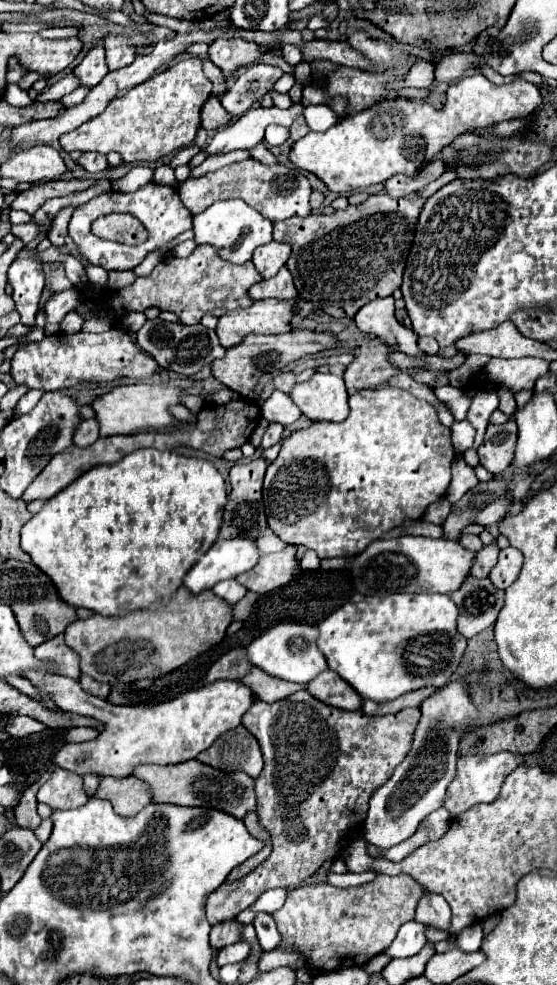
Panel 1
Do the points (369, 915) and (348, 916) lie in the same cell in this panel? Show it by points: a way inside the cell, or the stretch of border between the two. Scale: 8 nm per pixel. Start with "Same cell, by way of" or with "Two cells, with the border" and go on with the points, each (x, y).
Same cell, by way of (358, 909)

